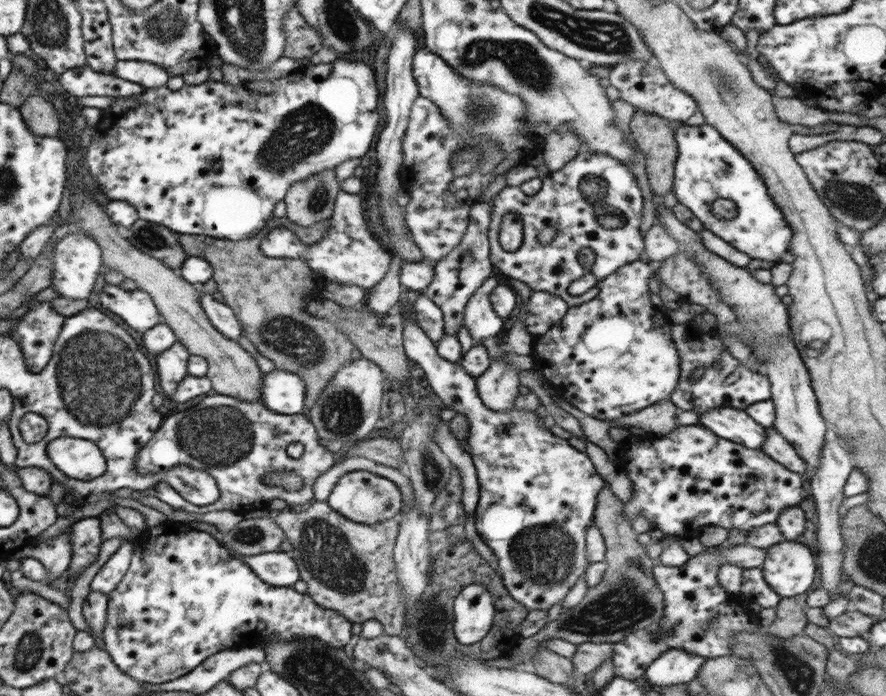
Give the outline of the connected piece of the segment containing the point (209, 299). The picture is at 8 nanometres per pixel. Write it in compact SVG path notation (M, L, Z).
M203 292L201 293L200 304L212 325L230 340L238 341L238 338L243 335L244 328L241 319L232 310L231 306L226 303L221 304L212 297L212 294Z

